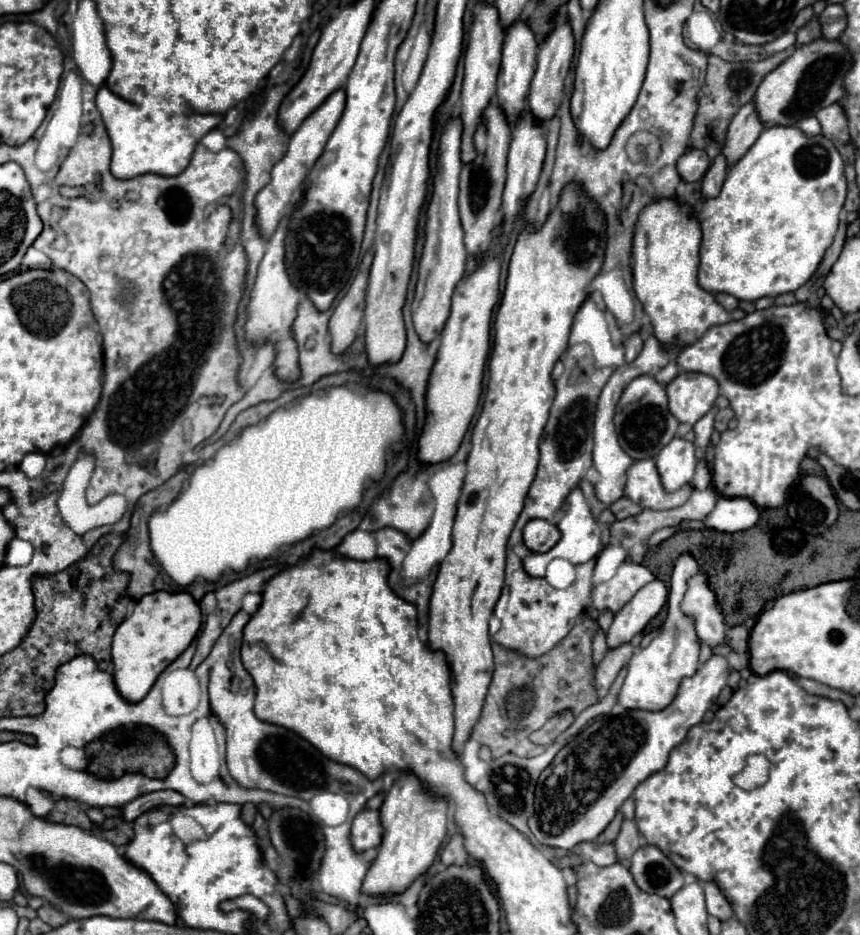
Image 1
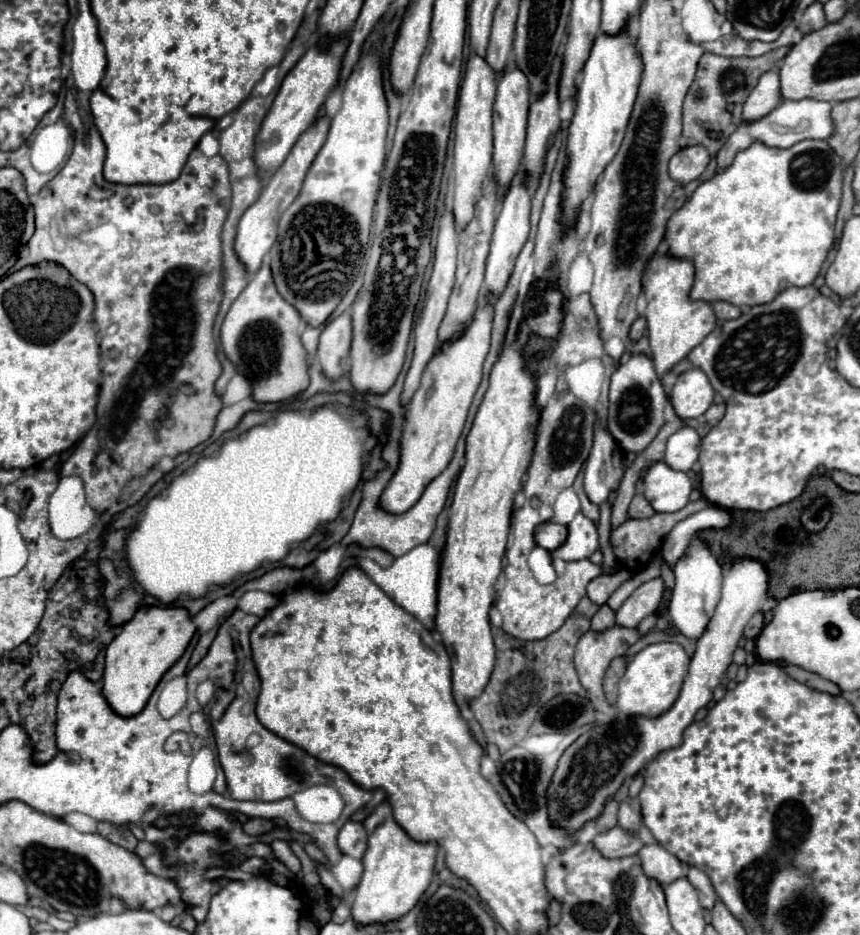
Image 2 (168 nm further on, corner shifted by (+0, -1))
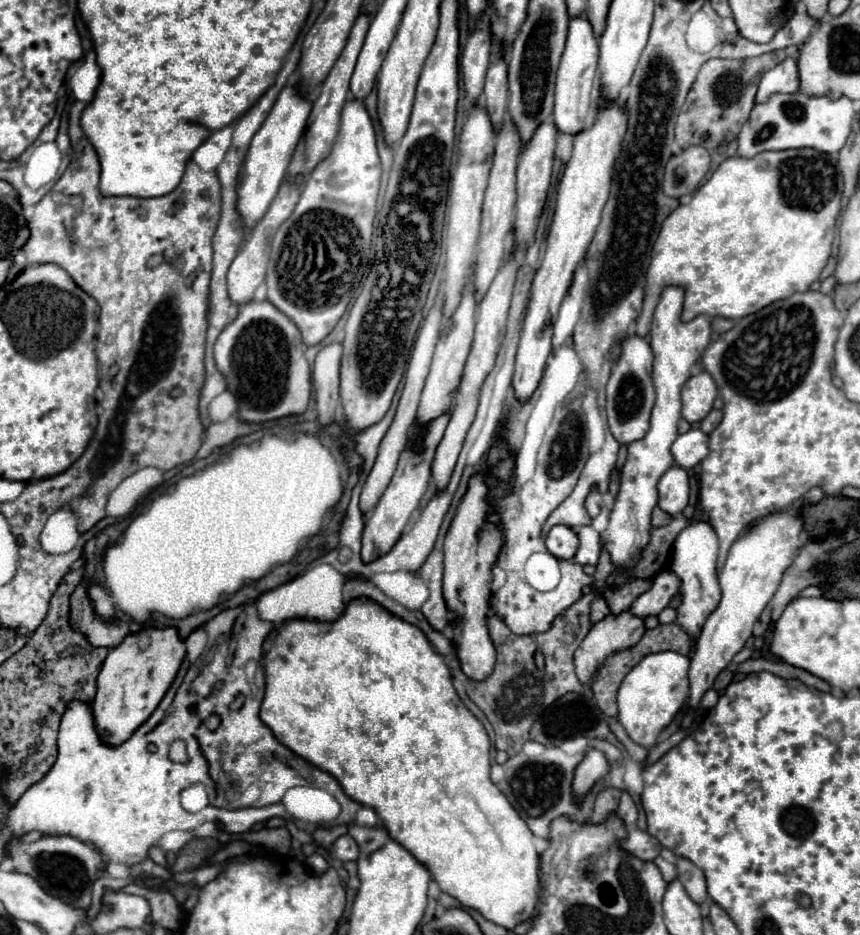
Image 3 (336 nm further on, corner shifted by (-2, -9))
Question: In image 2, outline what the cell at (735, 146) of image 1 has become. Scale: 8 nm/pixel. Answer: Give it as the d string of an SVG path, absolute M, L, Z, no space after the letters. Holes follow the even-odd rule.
M770 69L760 77L758 85L750 93L748 101L744 103L742 119L744 121L758 121L760 117L768 115L780 101L782 101L782 95L780 95L778 69Z

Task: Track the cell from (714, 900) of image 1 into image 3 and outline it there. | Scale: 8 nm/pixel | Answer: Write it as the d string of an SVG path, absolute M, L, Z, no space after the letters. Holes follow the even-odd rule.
M678 859L678 881L684 885L686 893L692 897L694 903L702 905L704 901L708 901L706 877L696 865L692 865L692 861Z

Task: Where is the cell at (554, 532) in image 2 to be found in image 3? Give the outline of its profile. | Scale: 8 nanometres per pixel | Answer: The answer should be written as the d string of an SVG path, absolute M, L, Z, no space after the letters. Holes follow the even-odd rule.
M556 525L550 529L546 537L546 549L558 559L572 559L578 549L578 537L572 529L564 525Z

